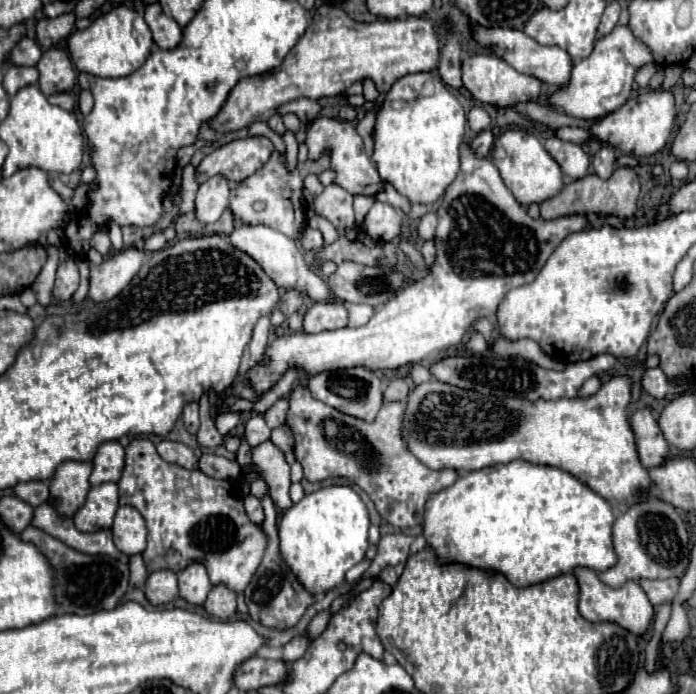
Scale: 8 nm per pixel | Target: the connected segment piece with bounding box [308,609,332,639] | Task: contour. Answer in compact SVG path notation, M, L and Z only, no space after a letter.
M326 609L326 611L320 611L320 613L312 619L312 623L308 625L308 635L310 635L312 639L316 639L316 637L326 629L330 617L332 617L332 613L330 613L328 609Z

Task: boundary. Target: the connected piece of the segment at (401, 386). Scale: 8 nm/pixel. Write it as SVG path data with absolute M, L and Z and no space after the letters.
M392 379L384 391L384 401L406 401L410 391L408 379Z

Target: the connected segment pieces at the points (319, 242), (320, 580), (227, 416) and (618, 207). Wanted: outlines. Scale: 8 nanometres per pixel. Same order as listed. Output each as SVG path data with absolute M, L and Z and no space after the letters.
M306 227L302 231L302 245L304 249L320 249L324 245L324 239L322 239L322 233L318 229L312 229L312 227Z
M328 485L304 495L300 503L284 511L278 525L280 553L310 593L326 593L344 583L346 571L364 559L368 529L370 517L360 495L350 485Z
M228 411L228 413L222 413L218 419L216 419L216 427L222 435L228 435L232 429L236 429L242 421L242 413L238 411Z
M618 167L610 179L602 181L598 175L586 175L582 181L572 181L556 197L540 205L542 219L558 219L566 215L616 215L620 219L630 219L636 213L636 203L640 195L640 181L634 169Z

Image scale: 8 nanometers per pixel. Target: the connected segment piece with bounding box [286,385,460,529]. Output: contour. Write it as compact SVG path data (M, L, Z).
M296 385L290 393L290 411L286 423L296 437L296 459L304 467L308 481L330 477L346 477L364 489L374 501L382 519L394 527L414 527L424 521L424 505L430 495L450 487L458 479L454 469L428 469L420 463L402 439L404 403L384 403L376 421L368 423L336 411L334 407L314 399L304 385Z

